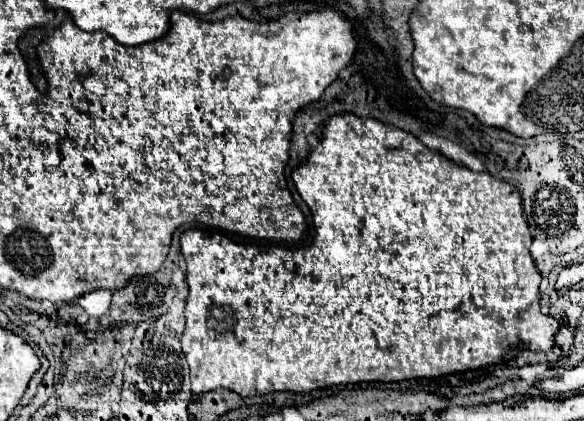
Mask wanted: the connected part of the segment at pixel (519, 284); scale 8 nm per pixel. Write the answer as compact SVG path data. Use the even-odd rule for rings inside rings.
M354 113L332 115L322 125L318 145L310 151L308 161L292 171L298 193L308 203L316 230L314 253L298 253L284 247L256 247L238 243L226 233L186 229L180 235L180 251L186 261L186 281L190 295L186 299L186 329L182 335L182 351L190 365L194 397L226 387L242 397L266 395L274 391L308 393L332 385L362 381L406 381L420 377L444 377L470 369L496 365L514 345L532 345L532 351L550 351L558 321L540 311L540 273L530 255L530 229L522 217L522 199L506 181L494 179L490 173L476 173L438 151L428 149L418 137L374 117L358 117Z

